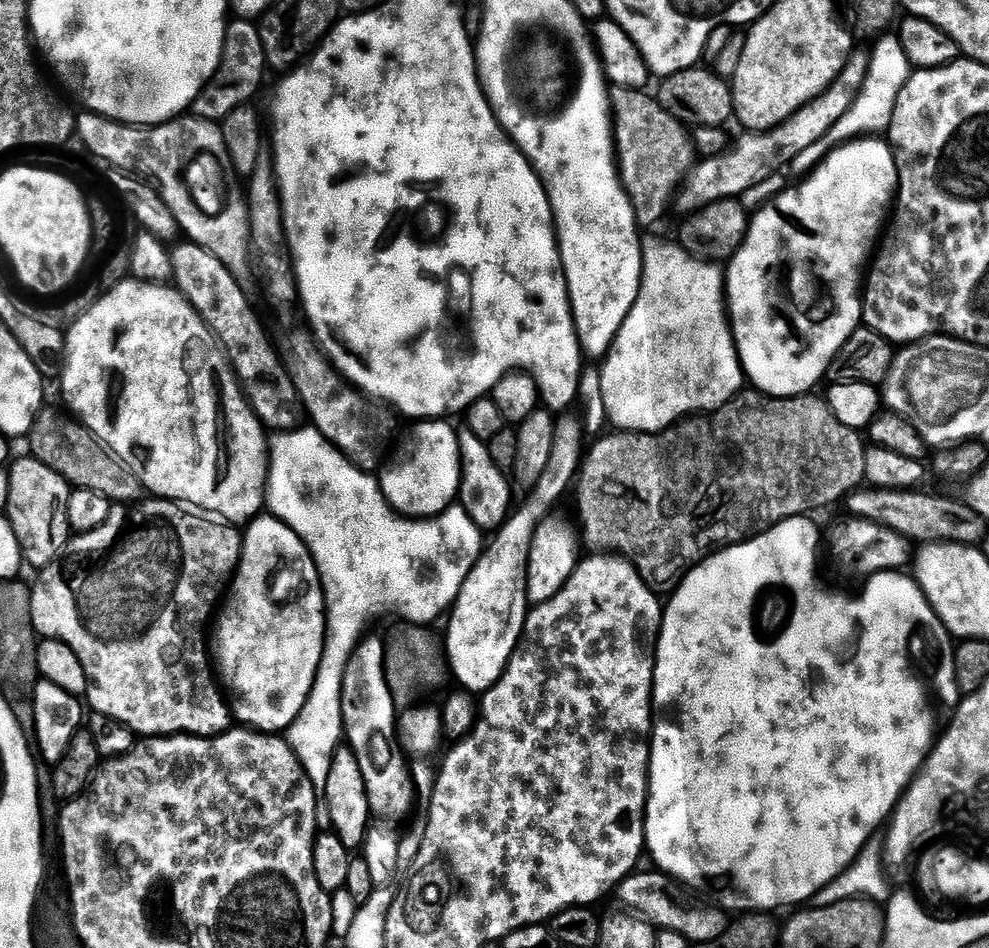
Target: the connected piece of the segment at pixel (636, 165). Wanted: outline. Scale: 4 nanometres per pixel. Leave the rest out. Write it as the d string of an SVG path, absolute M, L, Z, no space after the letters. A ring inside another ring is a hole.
M613 87L610 92L610 107L620 181L624 183L624 189L628 191L628 197L634 206L636 223L640 226L656 224L663 218L664 211L670 208L669 201L677 195L678 189L687 181L689 172L697 163L698 153L693 133L678 118L671 116L656 101L655 95L638 88Z

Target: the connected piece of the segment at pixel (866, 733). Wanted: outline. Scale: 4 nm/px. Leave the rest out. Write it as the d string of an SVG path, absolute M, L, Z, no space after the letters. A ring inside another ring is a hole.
M803 515L783 520L780 524L775 524L768 531L761 532L753 536L752 539L745 540L742 544L733 544L731 548L722 548L719 552L712 553L707 560L701 562L698 567L692 569L681 580L680 585L671 593L670 599L672 601L669 604L667 601L666 607L662 612L660 638L656 642L656 669L654 670L654 682L652 683L652 711L654 719L652 721L652 735L650 737L652 757L648 763L648 806L644 813L644 843L647 855L649 857L652 855L652 860L656 863L653 865L659 871L668 873L669 876L675 878L681 885L687 886L689 889L697 888L697 890L692 889L697 893L708 894L704 892L713 892L714 895L721 896L721 900L718 900L719 907L729 914L764 914L772 910L768 908L780 908L783 904L796 904L792 906L800 906L805 902L811 901L817 892L823 890L831 880L841 876L855 862L857 854L861 852L865 844L873 836L877 835L879 828L876 827L880 823L883 825L891 817L892 813L895 812L896 805L900 802L900 797L904 795L908 785L912 783L914 777L923 768L924 761L928 758L928 753L934 747L934 737L937 735L936 716L932 713L931 706L928 705L928 692L924 689L923 682L916 677L915 670L912 669L912 656L916 656L920 652L920 648L916 644L925 643L924 652L928 655L929 662L932 663L932 676L936 679L937 686L945 688L953 702L959 701L962 696L962 693L956 688L956 679L954 678L953 637L950 635L948 627L940 621L938 614L930 606L930 602L924 597L924 591L921 590L920 585L916 583L915 579L900 570L878 572L870 578L870 586L868 587L867 594L864 596L864 600L840 600L840 596L828 596L828 592L820 592L820 588L816 588L816 584L812 580L812 559L818 555L821 548L822 532L816 529L816 524L812 521L812 518ZM752 596L758 596L758 602L761 604L760 613L768 615L772 621L788 620L784 624L784 629L781 632L779 629L773 635L770 642L758 642L755 634L752 633L752 624L748 621L748 608L752 608Z

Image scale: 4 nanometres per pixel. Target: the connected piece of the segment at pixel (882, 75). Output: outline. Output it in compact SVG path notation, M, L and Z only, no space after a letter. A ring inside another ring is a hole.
M881 35L873 44L876 45L870 48L869 70L856 100L842 114L842 118L830 126L824 136L818 138L816 142L792 160L791 171L804 172L800 174L811 173L832 153L833 148L841 147L845 142L851 142L857 138L868 138L873 134L887 133L888 127L892 124L892 115L898 94L902 90L902 86L906 86L914 69L906 58L906 50L902 50L899 35Z

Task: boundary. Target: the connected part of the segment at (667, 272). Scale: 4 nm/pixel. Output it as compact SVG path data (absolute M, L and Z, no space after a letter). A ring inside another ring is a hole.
M645 235L642 240L644 250L644 273L640 283L640 293L630 310L628 317L622 322L622 326L616 335L616 341L612 344L607 356L602 361L599 369L601 378L601 396L605 404L607 423L613 429L621 432L665 432L673 424L685 419L689 414L707 414L715 412L726 402L730 402L736 393L745 387L746 377L744 368L740 365L740 356L736 353L736 340L732 336L732 325L726 307L726 276L719 263L702 260L693 256L679 243L668 240L659 240L656 236Z

